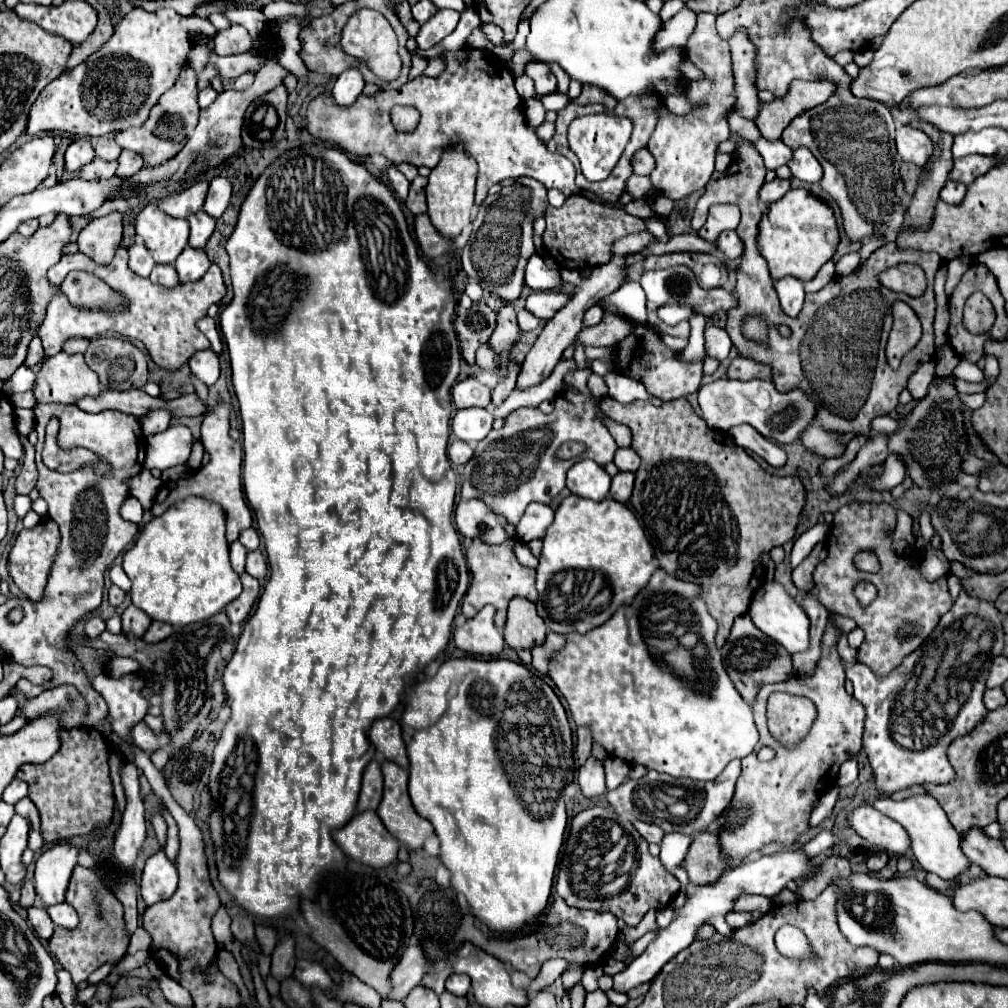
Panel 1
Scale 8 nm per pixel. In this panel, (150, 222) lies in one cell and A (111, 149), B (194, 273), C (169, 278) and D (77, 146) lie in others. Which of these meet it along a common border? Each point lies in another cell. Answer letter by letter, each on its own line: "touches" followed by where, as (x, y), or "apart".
A: apart
B: touches (179, 254)
C: touches (165, 263)
D: apart

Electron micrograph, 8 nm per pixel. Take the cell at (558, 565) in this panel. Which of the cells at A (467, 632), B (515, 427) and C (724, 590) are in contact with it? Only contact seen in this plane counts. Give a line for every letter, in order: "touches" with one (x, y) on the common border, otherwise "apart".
A: apart
B: touches (580, 461)
C: touches (645, 534)

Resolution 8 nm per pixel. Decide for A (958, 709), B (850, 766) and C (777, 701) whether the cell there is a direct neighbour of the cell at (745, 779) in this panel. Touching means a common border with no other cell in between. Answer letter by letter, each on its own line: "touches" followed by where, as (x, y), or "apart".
A: touches (865, 718)
B: touches (847, 760)
C: touches (767, 722)

